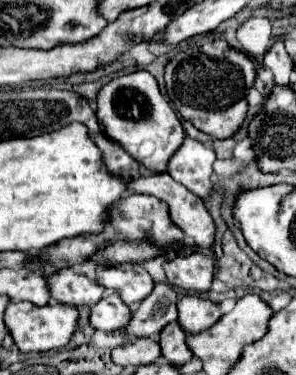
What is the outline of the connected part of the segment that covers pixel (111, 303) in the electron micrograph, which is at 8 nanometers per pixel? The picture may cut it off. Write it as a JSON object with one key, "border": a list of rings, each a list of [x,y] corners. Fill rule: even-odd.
{"border":[[[106,292],[90,310],[90,326],[104,332],[120,330],[126,320],[130,320],[130,310],[118,296],[114,296],[114,292]]]}

